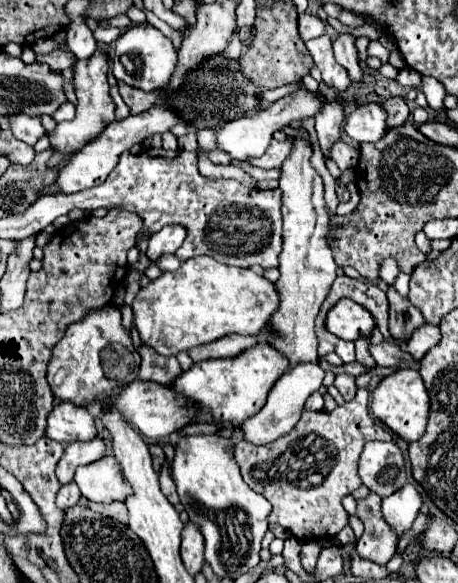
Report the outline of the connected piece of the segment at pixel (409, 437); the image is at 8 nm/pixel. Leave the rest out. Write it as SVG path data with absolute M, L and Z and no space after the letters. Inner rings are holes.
M404 367L388 375L374 391L370 399L370 409L376 419L380 419L384 425L388 425L396 435L400 435L406 443L418 441L424 435L426 421L428 421L428 409L430 409L430 399L426 393L426 387L422 383L422 377L418 369Z

